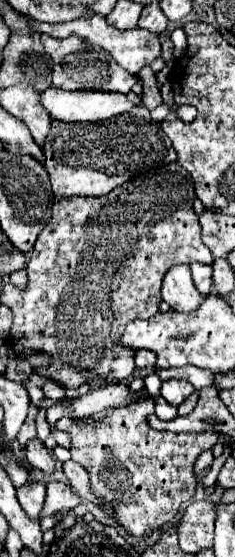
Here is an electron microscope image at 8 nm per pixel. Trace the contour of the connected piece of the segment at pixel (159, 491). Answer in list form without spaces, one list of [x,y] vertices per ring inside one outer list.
[[[145,399],[131,403],[123,409],[115,409],[109,417],[101,421],[67,421],[67,431],[71,433],[71,457],[81,463],[91,477],[91,487],[97,495],[105,497],[113,503],[113,517],[129,531],[133,537],[147,537],[147,527],[161,527],[177,515],[177,509],[185,503],[187,495],[195,493],[195,477],[193,465],[203,451],[209,451],[217,443],[217,433],[171,433],[171,431],[155,431],[147,425],[147,419],[154,413],[153,405]]]

